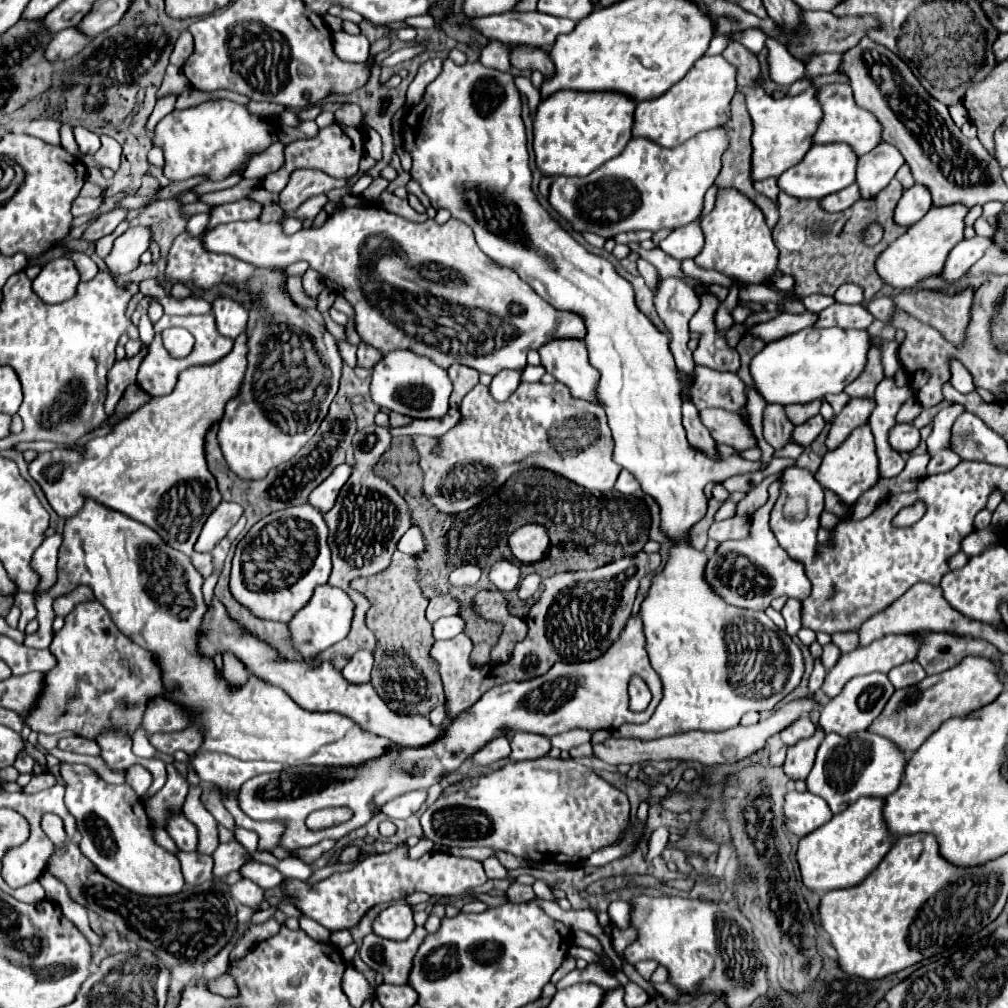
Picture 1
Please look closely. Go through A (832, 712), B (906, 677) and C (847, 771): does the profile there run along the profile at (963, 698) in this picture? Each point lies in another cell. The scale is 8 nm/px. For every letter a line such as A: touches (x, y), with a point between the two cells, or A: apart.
A: touches (882, 709)
B: touches (912, 685)
C: touches (890, 741)

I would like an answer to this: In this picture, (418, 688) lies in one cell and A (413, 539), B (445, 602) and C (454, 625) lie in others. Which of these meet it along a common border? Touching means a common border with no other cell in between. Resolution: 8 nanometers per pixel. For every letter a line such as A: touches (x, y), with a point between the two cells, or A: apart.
A: touches (405, 553)
B: touches (425, 614)
C: touches (431, 633)

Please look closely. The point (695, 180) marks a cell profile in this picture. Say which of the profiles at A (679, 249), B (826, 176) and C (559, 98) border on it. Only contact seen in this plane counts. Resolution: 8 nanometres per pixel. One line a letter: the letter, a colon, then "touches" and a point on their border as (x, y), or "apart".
A: touches (686, 224)
B: apart
C: touches (594, 170)

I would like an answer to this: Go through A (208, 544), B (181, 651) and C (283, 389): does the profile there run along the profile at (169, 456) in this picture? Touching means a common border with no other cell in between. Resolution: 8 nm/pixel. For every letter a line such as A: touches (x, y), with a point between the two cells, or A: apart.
A: touches (204, 524)
B: touches (132, 519)
C: touches (242, 378)

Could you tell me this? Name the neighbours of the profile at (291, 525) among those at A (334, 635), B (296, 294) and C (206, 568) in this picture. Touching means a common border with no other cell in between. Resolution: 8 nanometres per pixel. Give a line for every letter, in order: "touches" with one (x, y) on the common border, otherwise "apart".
A: touches (307, 601)
B: apart
C: apart

